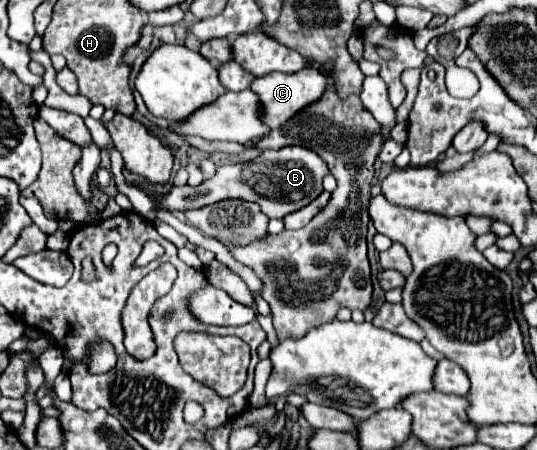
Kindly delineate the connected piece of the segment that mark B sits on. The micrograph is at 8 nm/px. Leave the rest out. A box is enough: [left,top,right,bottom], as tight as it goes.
[150,145,328,219]

